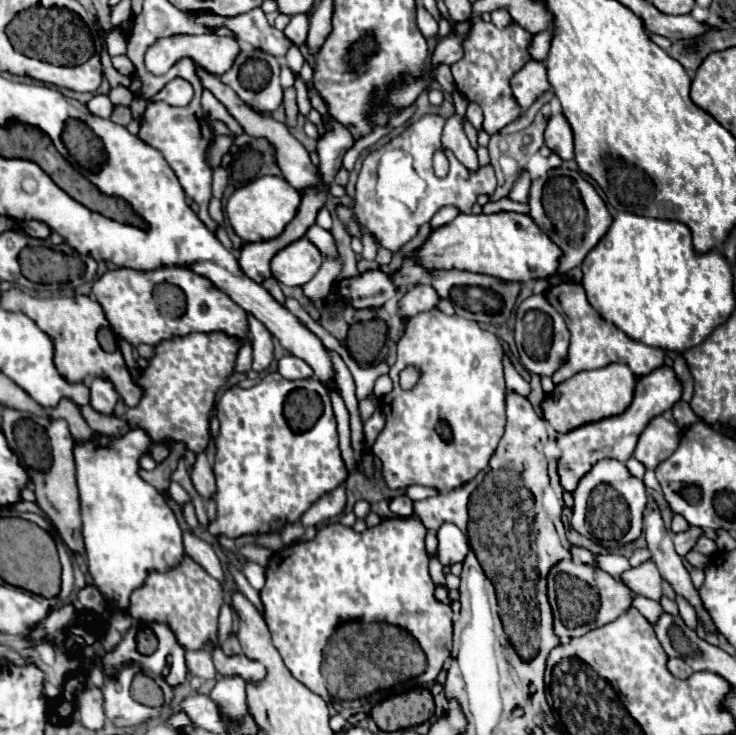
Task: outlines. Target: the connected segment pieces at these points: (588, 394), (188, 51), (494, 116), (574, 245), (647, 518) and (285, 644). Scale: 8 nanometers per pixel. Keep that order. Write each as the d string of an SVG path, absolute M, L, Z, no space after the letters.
M610 364L598 370L584 370L560 382L550 394L546 394L542 400L542 412L544 418L550 422L550 426L556 432L564 434L584 424L624 412L632 402L634 386L636 386L636 376L630 372L626 364Z
M214 32L212 34L200 34L200 36L176 34L172 38L160 38L148 48L148 52L146 52L146 68L148 68L148 72L158 76L158 74L166 74L180 58L192 58L192 62L198 68L220 76L232 66L232 62L234 62L238 52L240 52L240 48L238 48L238 42L234 38L224 38L224 36L218 36Z
M473 14L470 20L472 27L463 42L464 58L452 64L452 76L454 76L456 88L470 102L476 102L482 108L484 130L492 136L500 128L510 124L520 112L520 106L516 104L510 90L510 78L530 60L526 48L532 40L532 34L526 32L516 22L500 30L492 22L484 22L479 15Z
M564 166L550 170L544 178L538 178L530 186L528 196L530 218L544 230L544 234L562 248L560 272L568 272L582 264L586 254L598 244L598 240L606 234L608 226L612 224L612 216L594 190L590 182L586 182L580 172L568 170Z
M652 496L648 498L648 506L646 506L646 514L644 514L644 536L646 536L648 550L652 552L652 558L658 566L662 578L670 582L670 586L676 590L676 594L684 596L696 608L698 616L704 620L706 630L714 632L716 628L714 628L708 612L702 608L698 590L692 586L692 580L690 580L688 570L684 568L682 556L676 554L676 550L672 546L672 536L664 528L660 508Z
M382 518L374 528L354 532L340 522L322 526L314 540L296 542L288 548L276 550L266 568L266 586L260 590L264 606L264 620L272 634L272 642L278 648L286 668L296 680L308 686L312 692L328 700L324 678L320 678L323 650L340 622L348 618L360 618L366 622L388 622L406 628L422 646L428 656L428 668L418 678L420 684L434 682L444 662L450 658L453 644L453 611L448 604L436 602L434 582L428 574L428 554L424 548L426 528L418 518Z

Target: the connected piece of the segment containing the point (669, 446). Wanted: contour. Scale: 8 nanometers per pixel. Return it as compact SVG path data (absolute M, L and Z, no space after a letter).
M663 415L652 418L646 430L640 434L634 458L638 458L648 470L654 470L662 460L666 460L680 442L680 428Z

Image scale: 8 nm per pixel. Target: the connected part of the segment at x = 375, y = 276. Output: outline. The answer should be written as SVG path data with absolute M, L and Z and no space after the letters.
M370 270L366 274L362 274L360 278L354 280L344 280L340 284L340 298L352 298L352 306L354 308L380 308L386 300L390 300L392 296L396 296L396 288L390 282L390 278L382 272L382 270Z

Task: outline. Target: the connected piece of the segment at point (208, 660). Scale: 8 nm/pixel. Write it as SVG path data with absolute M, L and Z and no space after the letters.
M206 644L198 652L186 652L186 666L188 672L200 678L216 678L216 666L212 662L212 648L214 644Z

